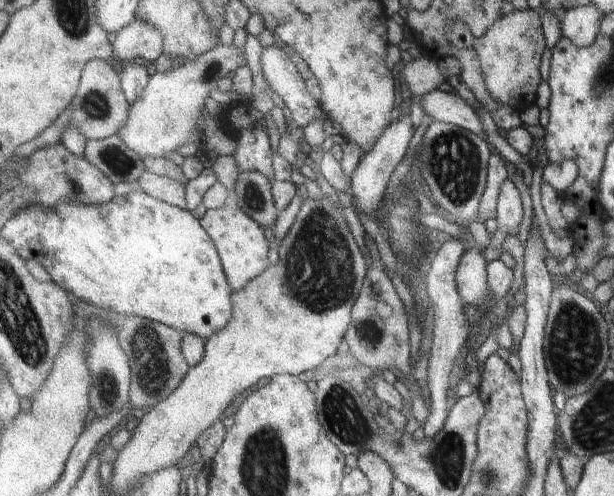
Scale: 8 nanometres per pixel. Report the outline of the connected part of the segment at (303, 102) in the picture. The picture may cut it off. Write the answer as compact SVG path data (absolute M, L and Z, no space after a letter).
M269 46L262 53L262 70L271 90L282 98L290 111L293 123L306 128L312 120L328 118L320 98L312 97L300 70L284 53L284 50Z

